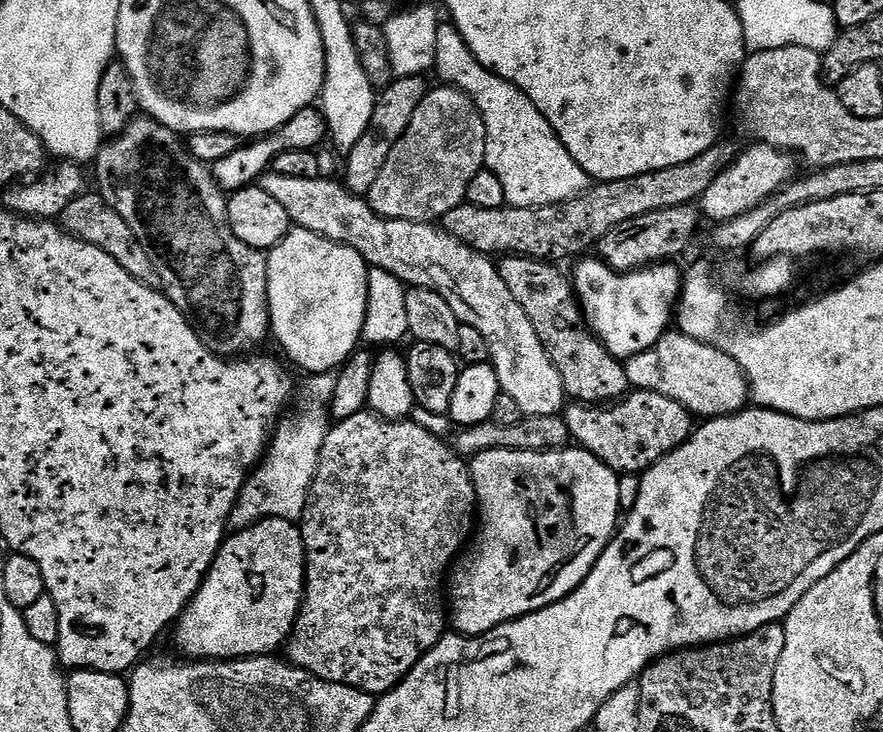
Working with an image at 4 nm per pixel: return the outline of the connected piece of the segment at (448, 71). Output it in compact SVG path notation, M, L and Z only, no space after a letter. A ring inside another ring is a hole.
M450 22L441 23L438 30L434 72L435 75L440 75L439 83L441 85L462 89L472 99L474 106L478 106L486 126L484 166L487 171L494 174L494 178L498 178L498 182L502 182L502 190L506 190L505 205L514 208L550 206L573 200L575 196L580 196L583 192L588 191L590 178L586 174L586 170L582 170L582 166L578 166L578 162L574 162L574 158L570 158L570 150L566 150L566 146L562 146L558 134L552 129L550 122L546 122L546 118L542 118L538 106L534 106L534 102L530 102L530 98L526 98L526 94L522 94L522 90L518 90L518 86L506 82L491 68L484 68L482 62L478 62L478 58L474 58L474 54L466 46L460 31Z

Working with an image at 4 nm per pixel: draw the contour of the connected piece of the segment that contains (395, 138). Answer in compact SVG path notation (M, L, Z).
M401 76L393 79L387 88L376 97L374 118L370 118L370 126L362 138L358 138L358 146L348 153L344 164L342 183L356 196L367 197L369 190L378 182L378 174L382 174L382 166L386 166L386 158L390 158L390 150L406 134L406 126L410 126L410 118L414 118L414 110L422 102L422 98L430 91L424 76Z

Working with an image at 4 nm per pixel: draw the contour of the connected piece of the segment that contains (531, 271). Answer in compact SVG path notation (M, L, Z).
M506 256L499 261L498 267L502 274L502 282L510 286L510 294L514 294L518 306L526 310L526 318L534 322L534 330L538 333L538 338L542 346L546 346L546 354L550 354L550 362L562 374L562 386L565 397L569 401L579 402L585 406L608 406L613 402L619 402L628 395L630 385L626 378L624 369L625 361L618 359L600 341L584 318L584 312L580 308L576 299L576 290L571 279L568 280L559 272L557 265L543 260L531 260L529 256Z

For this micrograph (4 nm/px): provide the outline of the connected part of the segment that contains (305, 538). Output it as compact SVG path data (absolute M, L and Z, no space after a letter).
M371 410L354 414L354 418L346 418L329 427L316 477L308 495L308 505L298 521L308 567L304 569L304 601L300 607L300 617L296 619L296 628L288 637L286 645L287 663L294 664L297 668L306 668L326 682L383 694L405 680L412 667L445 635L446 577L456 557L461 555L462 549L473 535L474 525L478 520L478 505L476 487L465 457L457 456L449 445L447 448L443 443L445 441L441 437L412 423L411 419L384 420Z

